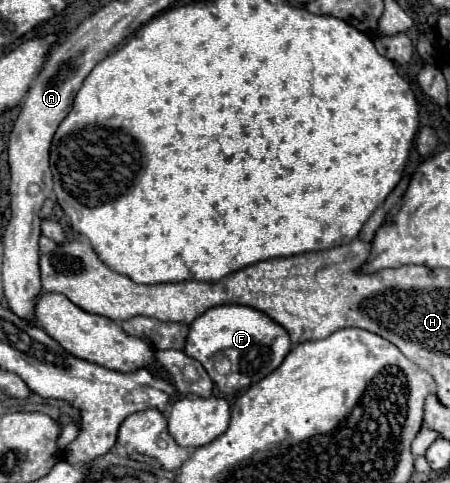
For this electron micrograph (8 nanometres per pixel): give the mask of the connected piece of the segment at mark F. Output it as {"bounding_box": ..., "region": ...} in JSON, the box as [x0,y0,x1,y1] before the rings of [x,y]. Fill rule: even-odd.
{"bounding_box":[184,304,292,394],"region":[[[230,304],[214,306],[190,324],[184,354],[198,360],[208,372],[210,380],[226,394],[244,390],[266,378],[282,364],[290,348],[292,342],[288,332],[280,324],[270,320],[264,312],[254,310],[250,306]],[[234,374],[240,376],[238,384],[228,384],[228,378]]]}

